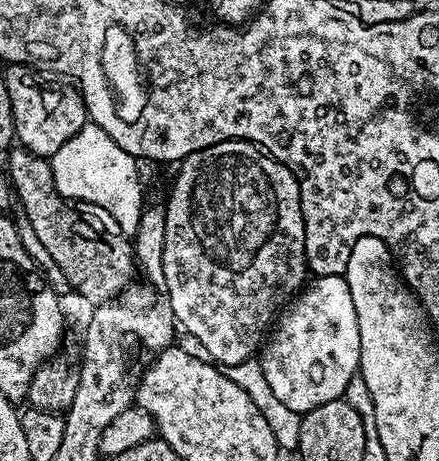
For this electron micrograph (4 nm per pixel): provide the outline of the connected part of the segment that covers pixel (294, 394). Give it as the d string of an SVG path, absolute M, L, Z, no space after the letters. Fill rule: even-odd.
M315 276L310 279L309 286L315 290L315 294L311 294L310 289L307 288L300 290L297 300L292 301L289 308L282 311L283 326L276 325L275 335L273 335L273 330L265 342L265 350L267 346L265 369L269 388L273 388L277 400L281 400L285 408L301 416L309 413L315 406L329 404L331 398L343 398L349 389L349 383L357 376L357 359L361 356L361 336L355 324L353 296L347 294L346 277L320 278Z

